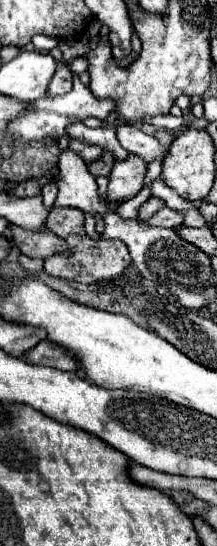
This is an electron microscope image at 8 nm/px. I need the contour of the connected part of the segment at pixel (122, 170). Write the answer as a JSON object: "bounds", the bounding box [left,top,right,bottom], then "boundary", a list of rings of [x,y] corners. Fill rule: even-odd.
{"bounds":[109,156,147,200],"boundary":[[[127,156],[127,160],[117,160],[109,176],[109,200],[129,200],[141,188],[147,174],[147,162],[141,156]]]}

